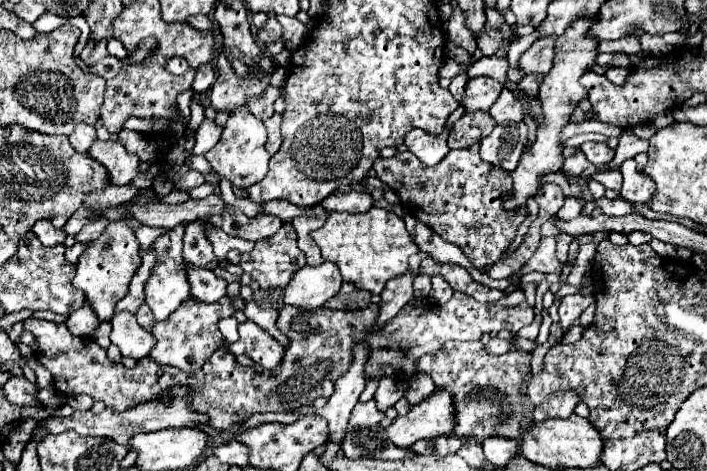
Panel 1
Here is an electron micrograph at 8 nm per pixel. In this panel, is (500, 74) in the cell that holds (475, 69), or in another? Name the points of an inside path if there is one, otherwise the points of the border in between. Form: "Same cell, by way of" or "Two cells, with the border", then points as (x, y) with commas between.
Same cell, by way of (488, 67)

